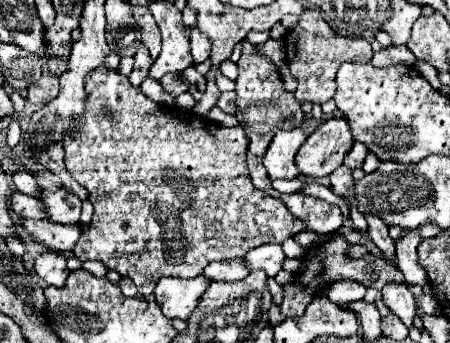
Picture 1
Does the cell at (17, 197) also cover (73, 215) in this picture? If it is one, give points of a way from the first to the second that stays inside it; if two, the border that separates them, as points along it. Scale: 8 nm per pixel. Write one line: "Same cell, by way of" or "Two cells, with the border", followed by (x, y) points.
Two cells, with the border (37, 197), (47, 208), (49, 214), (48, 218)

